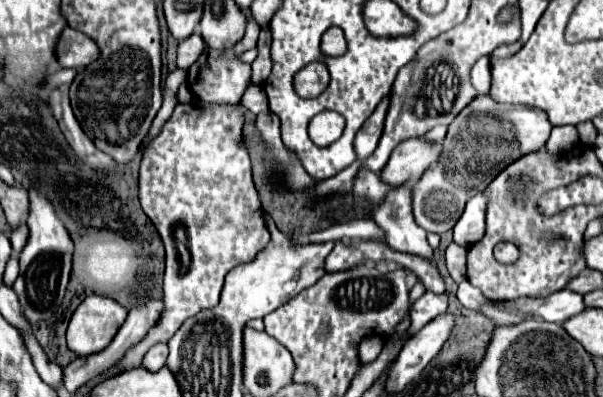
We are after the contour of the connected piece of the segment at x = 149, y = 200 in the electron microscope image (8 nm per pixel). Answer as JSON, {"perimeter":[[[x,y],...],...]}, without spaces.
{"perimeter":[[[177,104],[173,116],[165,122],[159,136],[153,138],[147,146],[139,172],[139,202],[143,212],[151,218],[157,232],[161,234],[167,250],[163,284],[165,308],[147,336],[133,344],[125,356],[103,374],[105,378],[117,376],[129,368],[139,368],[143,356],[153,344],[169,342],[169,338],[187,318],[195,316],[199,310],[217,306],[227,272],[239,264],[253,262],[255,256],[269,244],[271,238],[265,226],[259,194],[251,178],[251,162],[247,150],[243,148],[241,126],[243,114],[235,106],[209,106],[209,110],[201,110],[197,104]]]}

